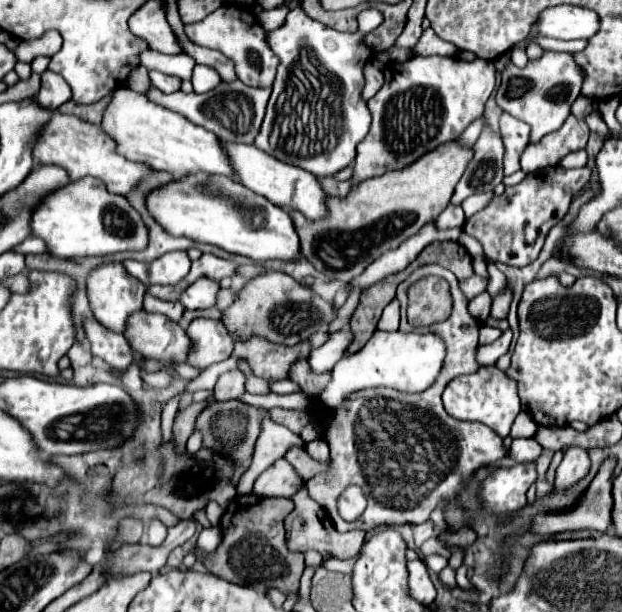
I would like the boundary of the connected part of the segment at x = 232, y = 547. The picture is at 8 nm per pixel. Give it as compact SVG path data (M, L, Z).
M255 494L235 496L221 516L221 544L213 552L201 552L195 546L193 554L201 558L211 574L221 576L227 582L251 586L263 592L269 588L277 588L283 594L297 592L305 562L301 552L291 552L287 548L283 530L283 520L293 506L295 504L285 498L261 498Z

